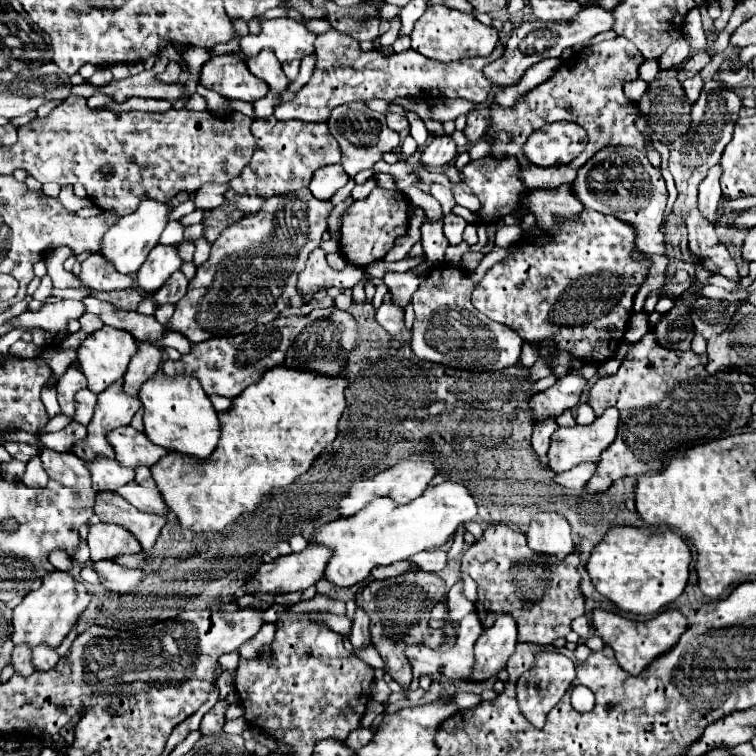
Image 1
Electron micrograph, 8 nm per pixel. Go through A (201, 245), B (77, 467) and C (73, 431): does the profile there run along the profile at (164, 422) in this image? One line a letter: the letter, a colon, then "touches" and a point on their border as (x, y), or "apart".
A: apart
B: apart
C: apart

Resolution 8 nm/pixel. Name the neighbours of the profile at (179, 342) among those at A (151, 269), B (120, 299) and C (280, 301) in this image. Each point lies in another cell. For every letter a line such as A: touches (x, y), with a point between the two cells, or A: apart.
A: apart
B: touches (120, 308)
C: touches (180, 333)

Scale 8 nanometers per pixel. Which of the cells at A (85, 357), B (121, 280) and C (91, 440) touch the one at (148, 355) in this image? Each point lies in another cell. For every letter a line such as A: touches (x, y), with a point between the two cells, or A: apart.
A: touches (130, 360)
B: apart
C: touches (124, 392)

